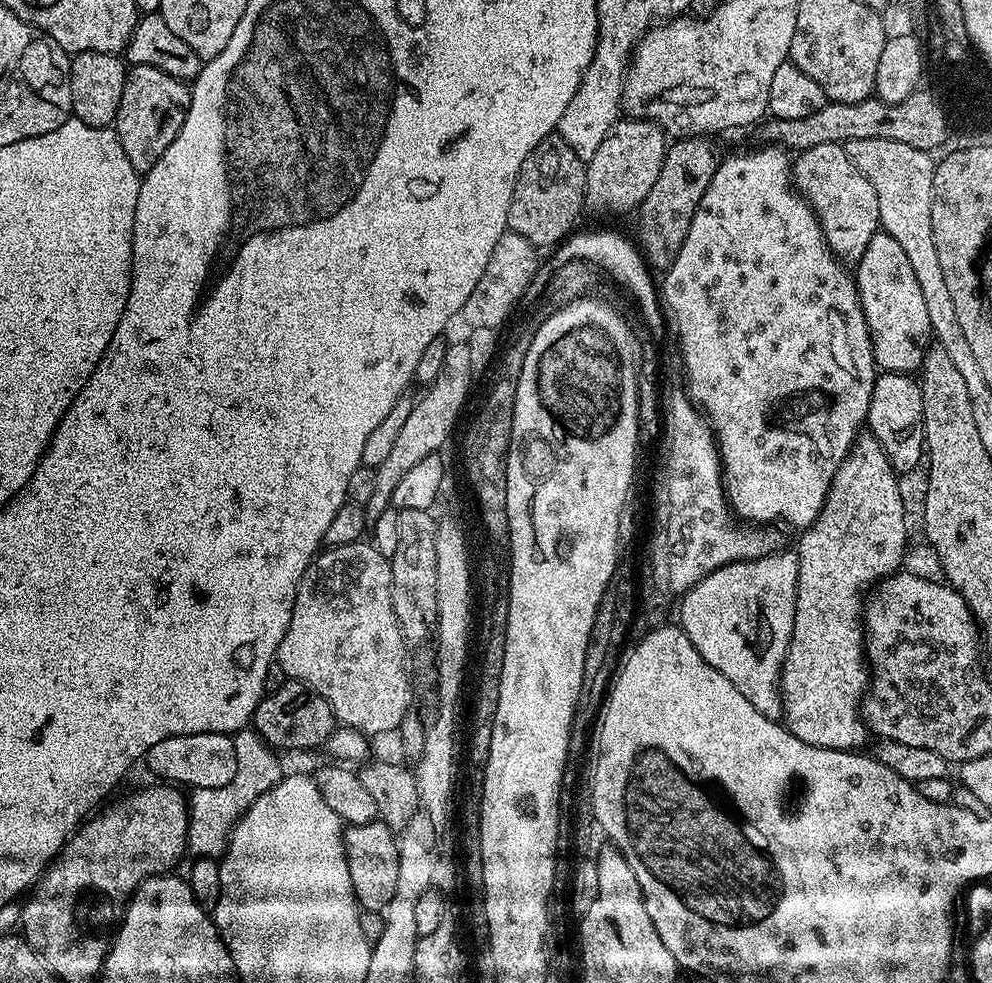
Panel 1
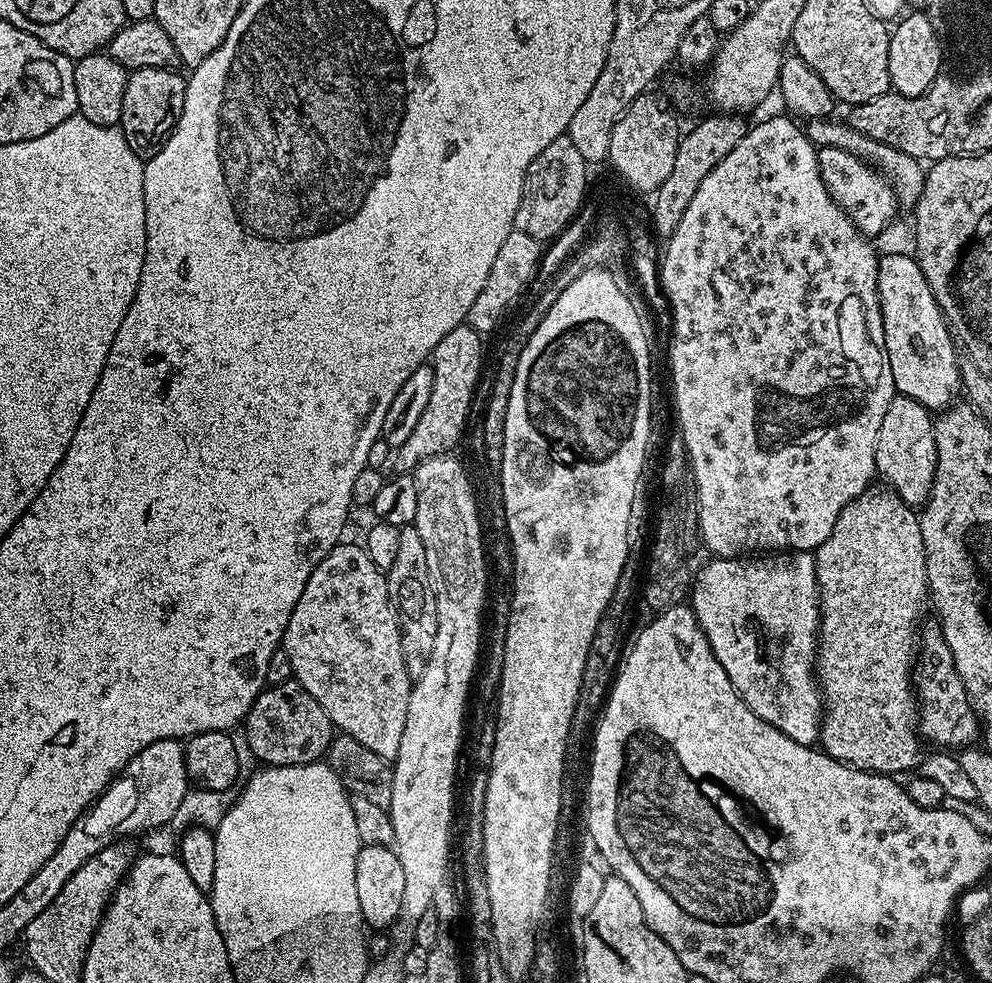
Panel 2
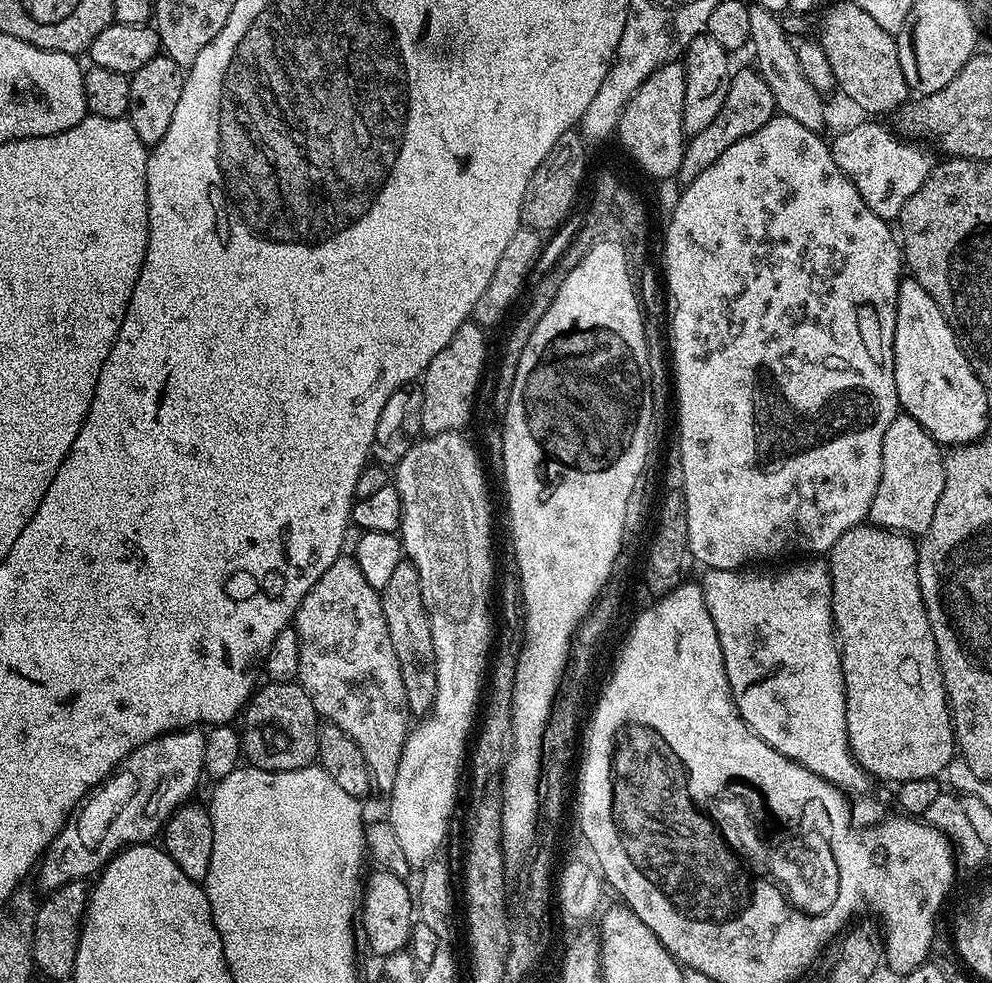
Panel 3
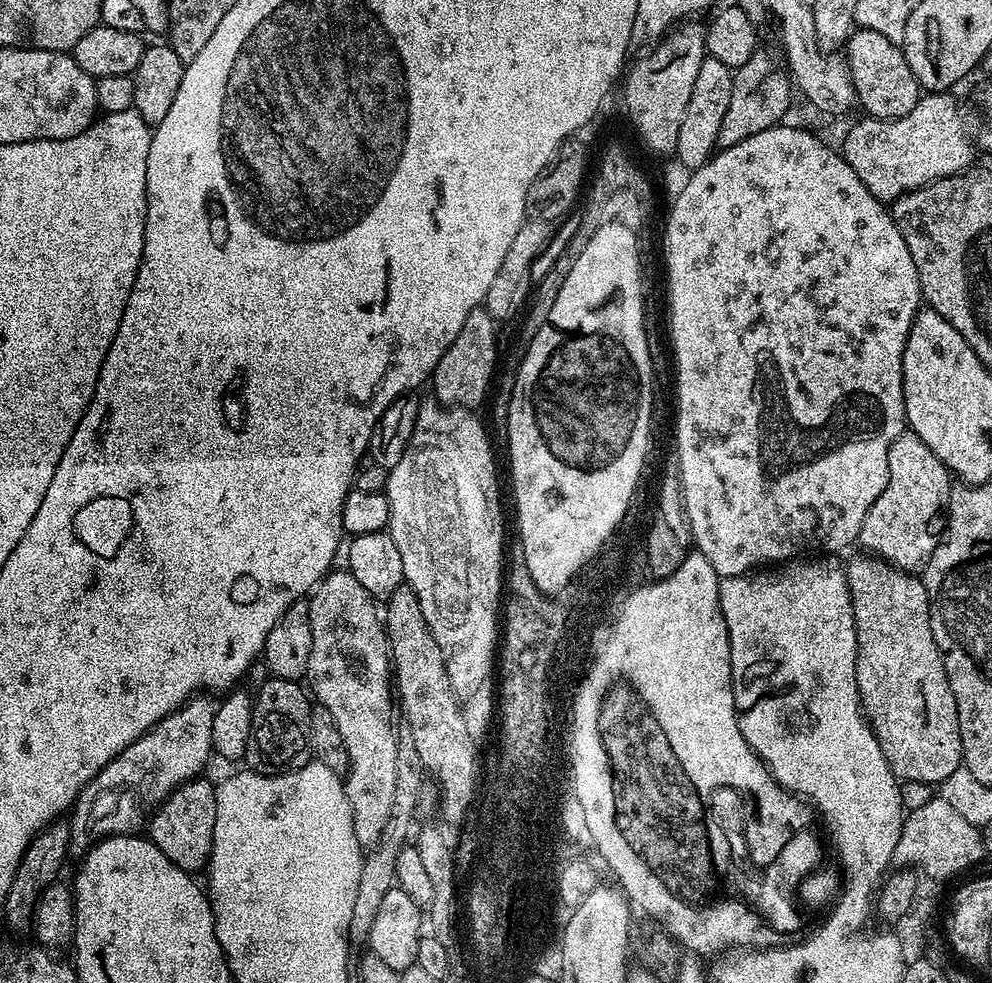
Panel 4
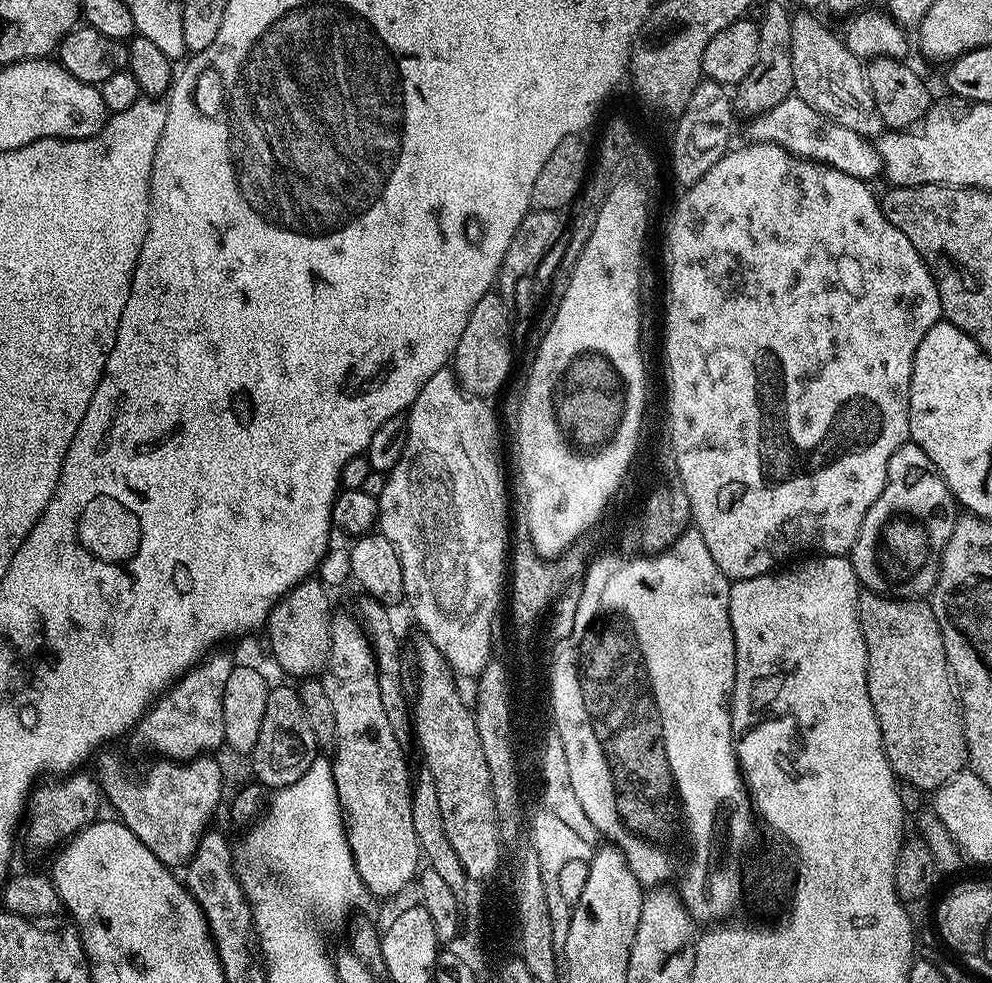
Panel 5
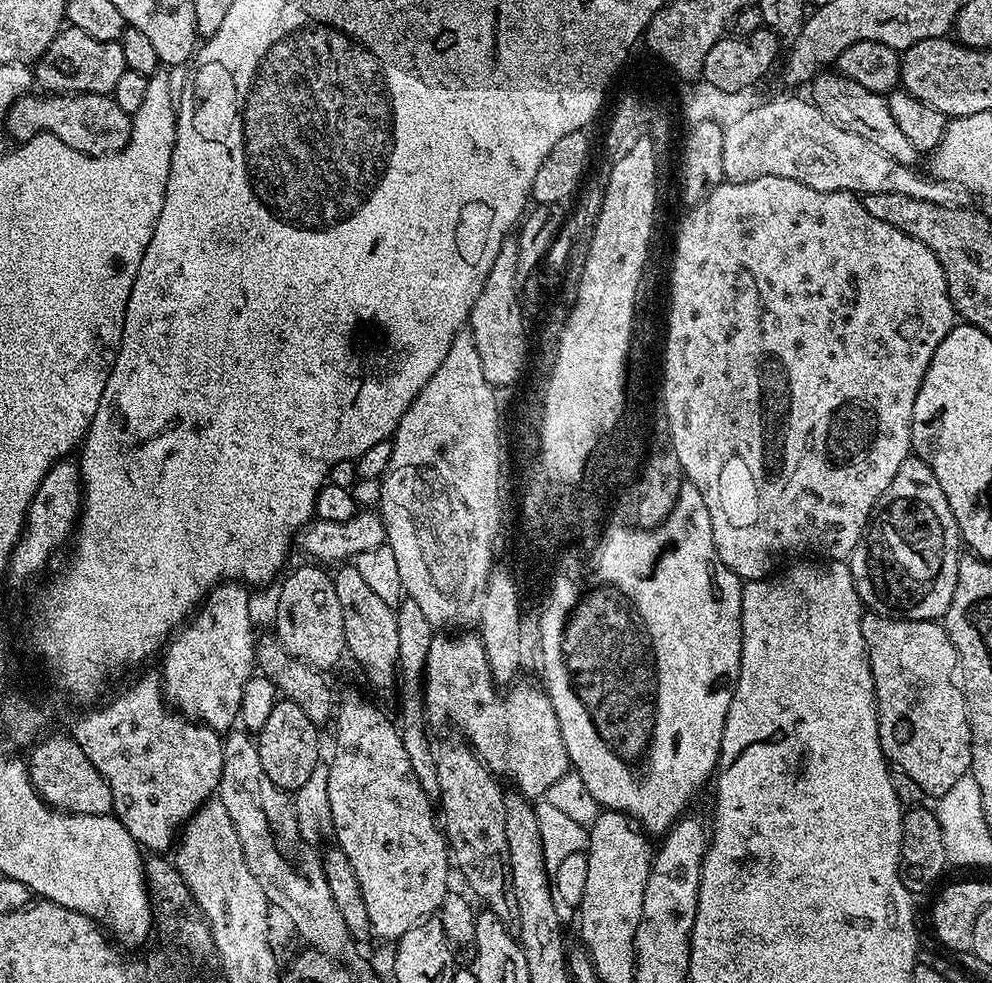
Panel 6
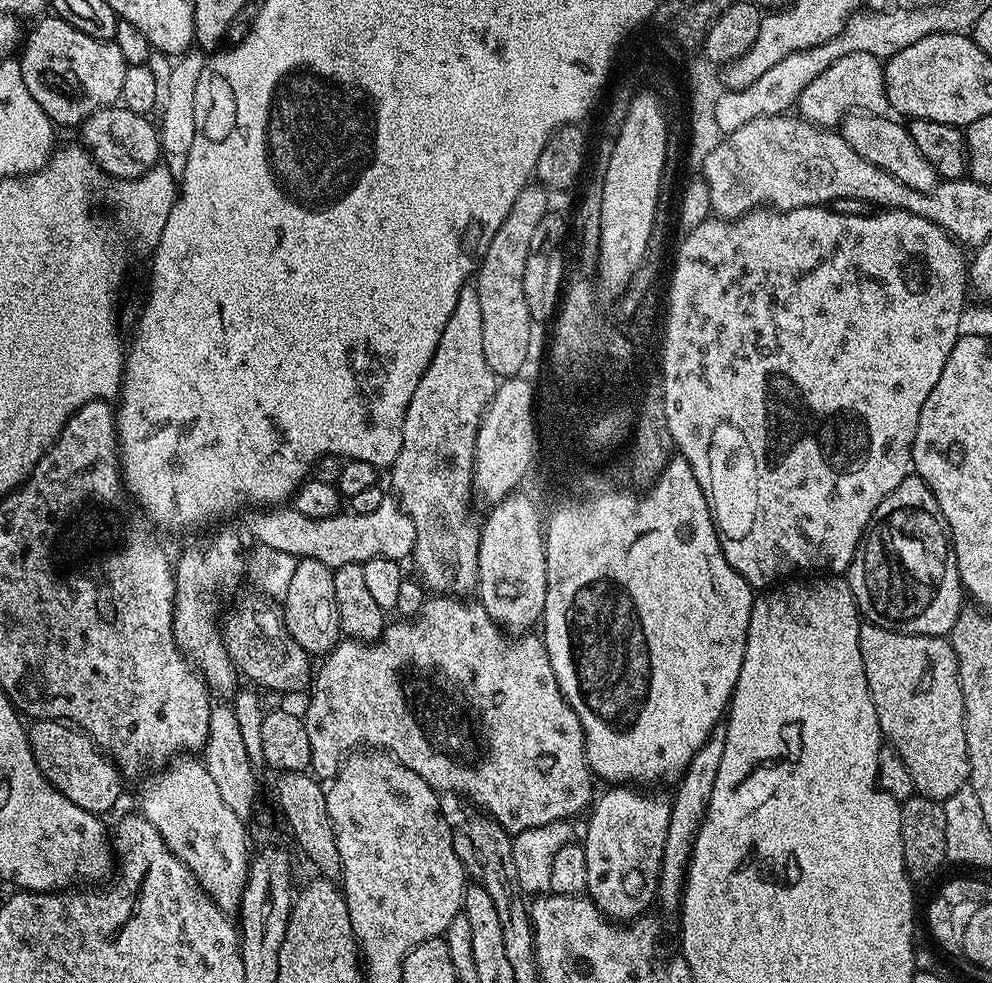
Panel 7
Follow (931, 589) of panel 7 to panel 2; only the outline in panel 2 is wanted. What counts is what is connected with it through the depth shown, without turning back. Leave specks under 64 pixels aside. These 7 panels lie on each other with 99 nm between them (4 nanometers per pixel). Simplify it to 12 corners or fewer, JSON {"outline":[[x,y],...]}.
{"outline":[[897,394],[886,406],[876,470],[902,502],[928,501],[934,416]]}

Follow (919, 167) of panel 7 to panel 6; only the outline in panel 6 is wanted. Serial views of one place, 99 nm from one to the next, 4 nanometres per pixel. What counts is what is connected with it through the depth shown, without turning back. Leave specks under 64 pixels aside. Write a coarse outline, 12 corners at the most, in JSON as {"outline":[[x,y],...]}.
{"outline":[[817,71],[812,103],[830,122],[911,165],[918,153],[881,93]]}

